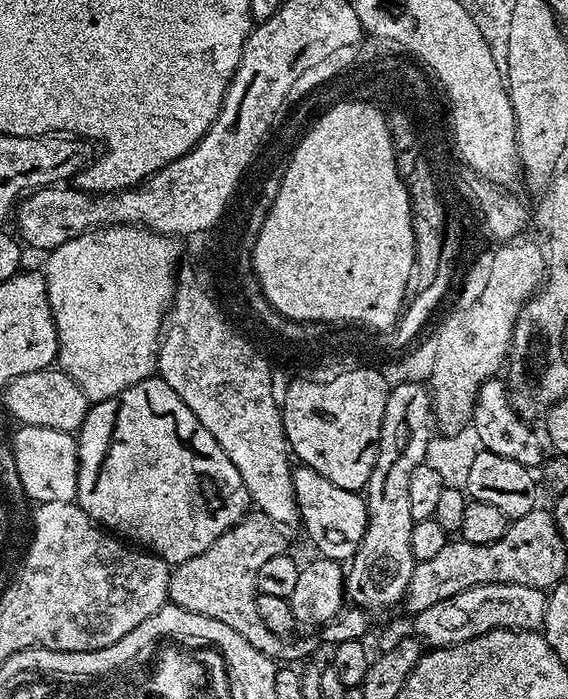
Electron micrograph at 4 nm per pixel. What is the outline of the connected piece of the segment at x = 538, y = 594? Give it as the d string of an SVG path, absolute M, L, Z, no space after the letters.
M483 584L470 586L462 594L453 594L443 602L437 602L427 610L415 613L411 631L429 649L449 648L470 638L478 638L499 628L509 628L515 632L534 632L543 629L548 605L548 592L534 586L517 584Z

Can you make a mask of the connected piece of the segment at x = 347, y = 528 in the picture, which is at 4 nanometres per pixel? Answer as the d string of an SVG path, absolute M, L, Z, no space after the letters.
M296 466L292 469L294 494L297 498L297 509L300 512L299 523L308 531L312 544L319 555L326 560L351 561L358 550L368 525L368 506L360 492L342 490L334 486L318 470Z

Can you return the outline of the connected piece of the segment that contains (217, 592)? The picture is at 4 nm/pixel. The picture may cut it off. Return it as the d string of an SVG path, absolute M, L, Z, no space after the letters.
M260 511L245 515L233 528L228 528L202 554L190 558L186 562L172 568L168 599L173 604L182 606L182 610L194 610L194 614L206 614L206 618L214 618L230 626L230 630L238 630L254 650L262 650L270 659L277 662L303 661L316 648L316 640L308 636L305 640L285 638L274 633L262 622L258 614L258 593L256 591L256 575L270 558L281 555L285 551L283 531L269 517Z

